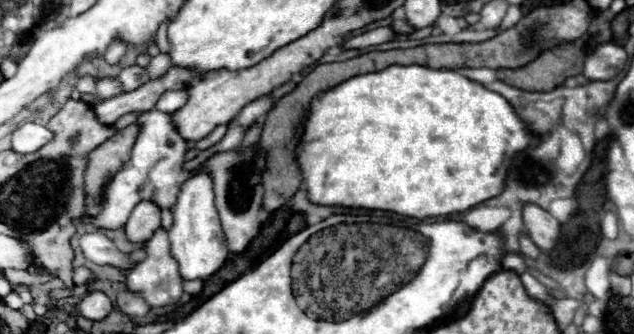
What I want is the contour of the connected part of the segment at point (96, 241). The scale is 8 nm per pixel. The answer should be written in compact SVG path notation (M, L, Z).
M101 231L81 235L79 243L81 243L81 251L85 253L85 257L97 265L115 265L119 269L125 269L131 265L131 259L123 255L113 245L113 241L107 239Z

